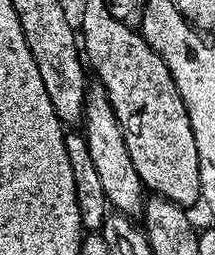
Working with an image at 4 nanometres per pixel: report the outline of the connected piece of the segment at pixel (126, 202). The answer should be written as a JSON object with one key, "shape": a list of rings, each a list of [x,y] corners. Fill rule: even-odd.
{"shape":[[[88,84],[83,118],[85,126],[87,125],[85,136],[89,147],[89,156],[92,157],[93,164],[97,167],[97,175],[101,178],[101,184],[105,186],[108,206],[112,210],[126,213],[132,219],[138,218],[142,214],[145,204],[145,186],[133,167],[133,159],[129,155],[129,147],[125,143],[123,128],[113,111],[113,103],[103,85]]]}

